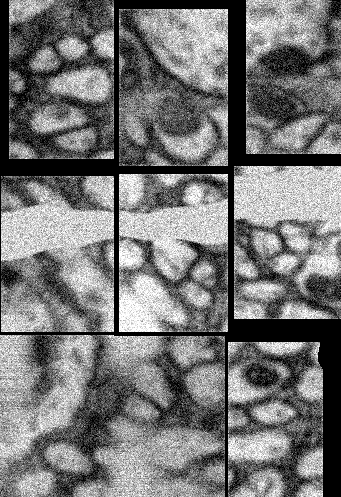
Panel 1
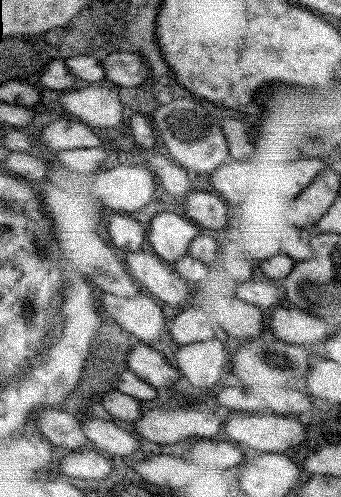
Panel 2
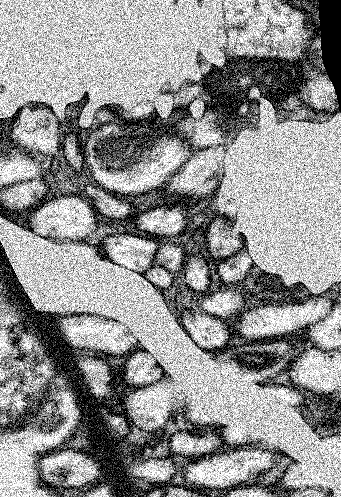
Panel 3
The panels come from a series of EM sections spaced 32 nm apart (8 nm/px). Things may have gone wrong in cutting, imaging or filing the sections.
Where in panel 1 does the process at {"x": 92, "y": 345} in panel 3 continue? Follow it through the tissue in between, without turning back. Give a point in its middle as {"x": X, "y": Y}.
{"x": 151, "y": 292}

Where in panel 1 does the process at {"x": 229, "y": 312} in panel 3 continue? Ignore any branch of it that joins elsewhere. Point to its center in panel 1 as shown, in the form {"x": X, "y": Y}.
{"x": 265, "y": 290}

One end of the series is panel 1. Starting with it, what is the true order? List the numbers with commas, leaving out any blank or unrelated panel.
1, 2, 3

